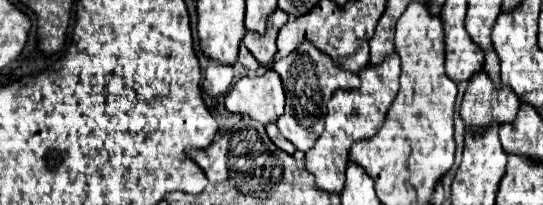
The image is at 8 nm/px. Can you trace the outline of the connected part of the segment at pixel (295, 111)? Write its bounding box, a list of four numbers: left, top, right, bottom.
[273,40,359,152]

